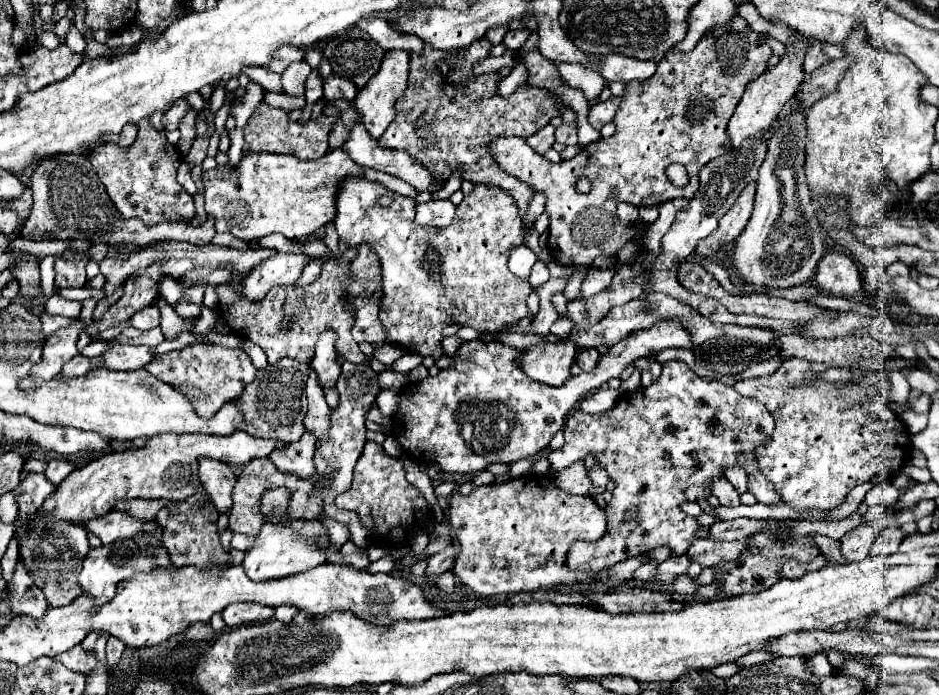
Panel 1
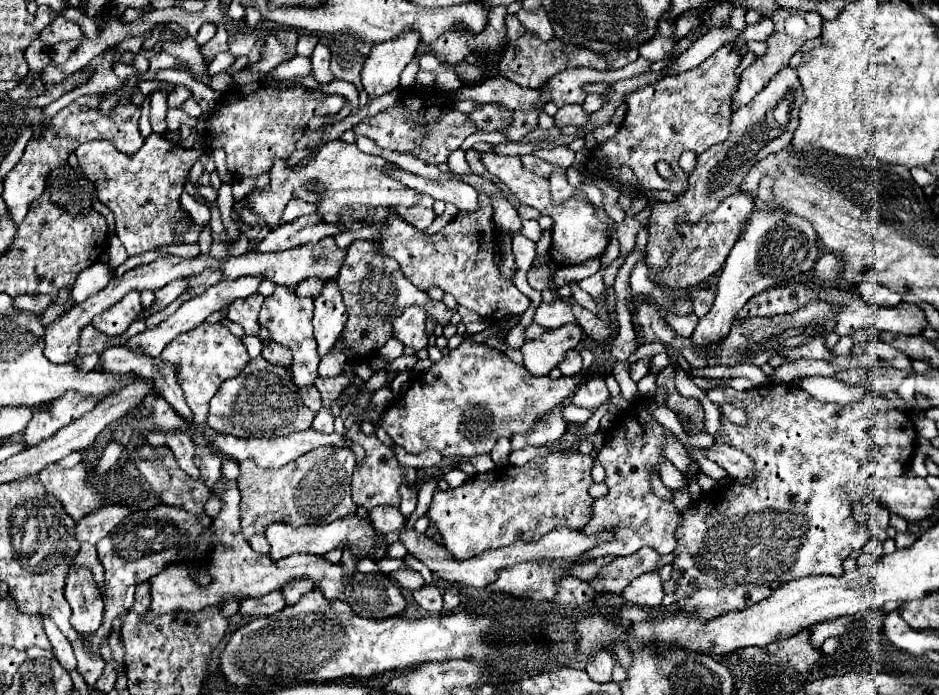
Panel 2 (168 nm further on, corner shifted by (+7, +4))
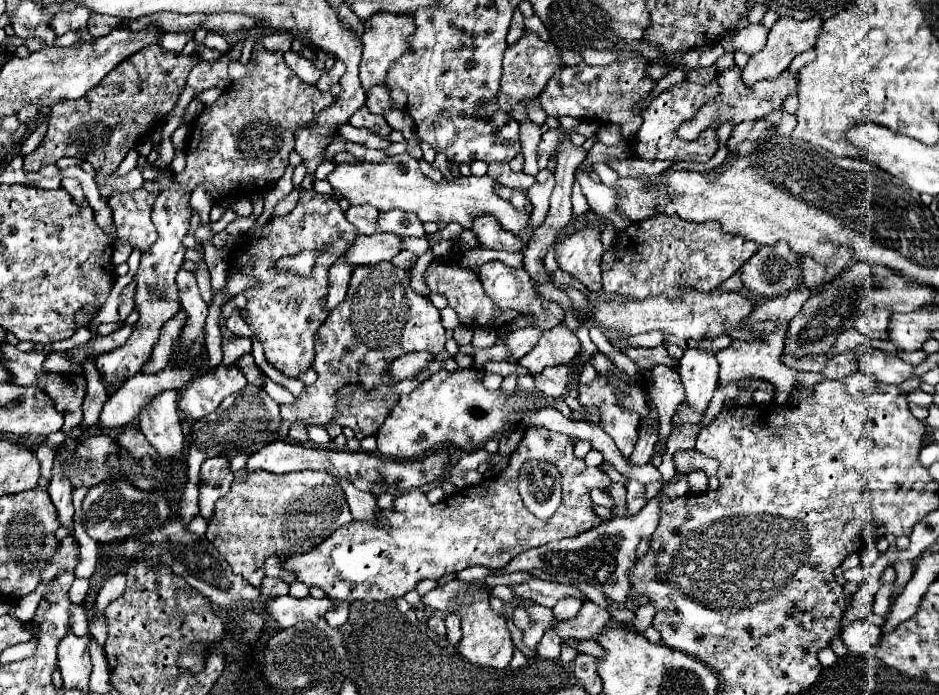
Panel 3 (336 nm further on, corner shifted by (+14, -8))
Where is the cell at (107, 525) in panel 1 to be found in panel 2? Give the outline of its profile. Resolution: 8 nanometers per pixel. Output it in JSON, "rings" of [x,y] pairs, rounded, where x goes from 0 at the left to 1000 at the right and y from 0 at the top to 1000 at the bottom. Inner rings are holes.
{"rings":[[[87,666],[77,675],[51,669],[43,678],[43,692],[49,706],[66,724],[79,750],[85,750],[89,738],[98,738],[98,732],[106,732],[111,727],[111,715],[96,692],[92,692],[92,672]]]}

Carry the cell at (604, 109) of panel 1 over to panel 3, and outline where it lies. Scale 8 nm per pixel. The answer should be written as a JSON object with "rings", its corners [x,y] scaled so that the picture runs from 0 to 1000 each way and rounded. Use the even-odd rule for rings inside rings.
{"rings":[[[585,186],[583,191],[578,191],[576,206],[572,212],[572,229],[574,229],[574,243],[583,240],[585,223],[591,220],[591,212],[595,206],[595,186]]]}

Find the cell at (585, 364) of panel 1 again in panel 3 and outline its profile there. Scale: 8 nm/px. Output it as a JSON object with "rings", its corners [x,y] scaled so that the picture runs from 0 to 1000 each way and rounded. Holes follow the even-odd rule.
{"rings":[[[591,525],[591,528],[578,531],[578,537],[568,542],[570,560],[589,574],[600,571],[604,565],[606,545],[608,545],[608,531],[604,525]]]}

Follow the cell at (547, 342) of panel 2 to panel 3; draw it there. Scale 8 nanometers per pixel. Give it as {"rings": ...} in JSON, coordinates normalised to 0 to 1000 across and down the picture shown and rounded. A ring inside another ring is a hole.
{"rings":[[[593,468],[576,482],[576,491],[553,519],[565,537],[576,537],[587,525],[604,525],[614,508],[619,496],[614,482],[602,468]]]}

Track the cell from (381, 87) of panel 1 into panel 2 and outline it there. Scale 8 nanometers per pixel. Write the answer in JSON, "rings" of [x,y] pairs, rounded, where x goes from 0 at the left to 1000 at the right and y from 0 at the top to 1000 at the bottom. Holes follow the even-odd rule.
{"rings":[[[435,45],[422,56],[396,68],[394,82],[386,99],[386,122],[392,134],[392,145],[398,145],[424,125],[426,108],[441,85],[445,62],[447,50],[443,45]]]}

